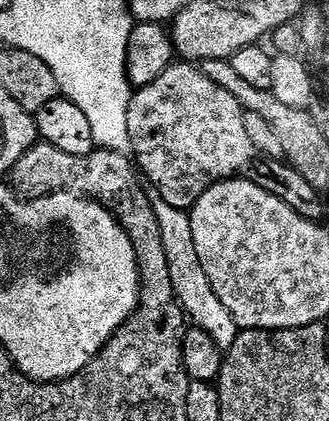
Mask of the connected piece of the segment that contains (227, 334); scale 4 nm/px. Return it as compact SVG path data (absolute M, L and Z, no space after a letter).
M147 188L146 194L152 203L152 211L156 211L156 223L160 223L160 235L164 239L164 251L168 255L170 274L172 275L172 287L182 306L182 312L186 314L189 324L195 329L208 331L212 339L223 351L230 349L232 343L236 343L240 332L236 319L220 303L216 291L212 291L212 283L208 283L208 275L204 275L204 267L200 263L200 255L196 255L196 239L192 239L192 223L187 210L172 207L172 203L164 203L160 199L160 191Z

